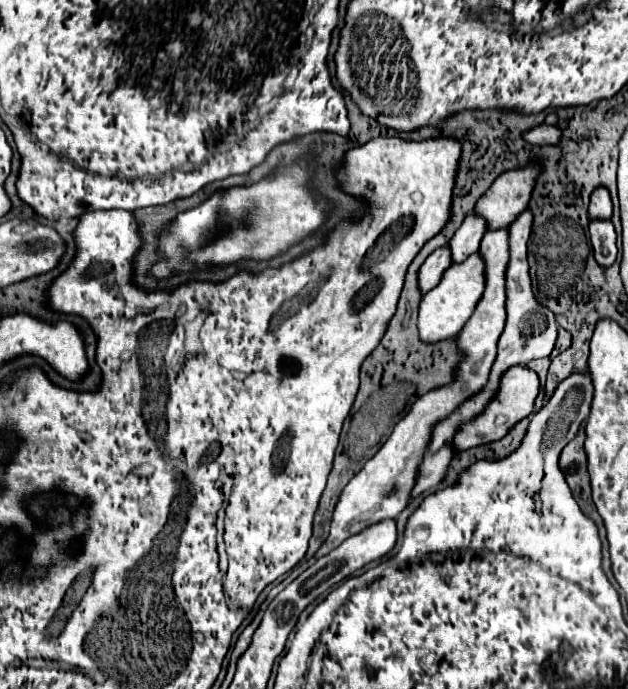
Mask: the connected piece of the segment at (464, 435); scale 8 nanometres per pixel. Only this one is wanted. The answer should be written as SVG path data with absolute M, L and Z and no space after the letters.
M524 365L508 369L500 377L498 393L488 401L484 411L480 415L476 415L474 419L462 423L462 427L454 433L454 437L452 437L454 451L466 451L466 449L502 439L502 435L506 435L506 431L510 431L510 427L514 427L514 423L518 423L520 419L524 419L532 413L536 395L538 395L538 375L532 369L528 369Z

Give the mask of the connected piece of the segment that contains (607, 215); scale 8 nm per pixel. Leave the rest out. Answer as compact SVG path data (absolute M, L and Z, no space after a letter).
M604 187L592 193L588 211L590 211L590 219L612 219L612 201L610 201L610 193Z

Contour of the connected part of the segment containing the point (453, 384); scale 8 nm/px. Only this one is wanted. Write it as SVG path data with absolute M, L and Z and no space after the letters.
M506 229L488 231L484 235L482 243L480 243L478 253L482 255L484 265L486 265L486 271L484 271L486 289L484 289L484 295L478 301L472 317L462 327L462 331L456 335L456 347L460 351L460 359L458 359L458 369L452 375L452 381L424 393L422 397L418 397L410 405L410 411L394 425L390 437L380 447L380 451L372 459L368 459L364 463L364 467L360 469L360 473L356 473L352 477L352 481L344 487L344 491L340 495L340 501L338 501L338 505L334 509L334 515L332 515L330 535L322 543L322 547L316 551L312 561L316 561L318 557L330 553L344 539L364 531L366 527L370 527L374 523L380 523L384 519L396 519L398 517L398 513L408 505L408 493L410 493L410 487L414 485L416 467L418 467L422 451L424 451L424 447L426 447L426 443L430 439L434 423L440 421L450 411L454 411L454 407L458 403L462 403L466 397L480 391L480 387L486 383L490 367L494 363L498 335L502 333L502 327L504 327L504 321L506 321L506 309L504 309L504 301L506 301L506 295L504 295Z

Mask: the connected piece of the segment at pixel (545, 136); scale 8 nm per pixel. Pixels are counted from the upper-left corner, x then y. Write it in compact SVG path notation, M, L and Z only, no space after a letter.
M542 123L524 131L524 141L528 141L530 145L556 145L560 141L560 129Z

